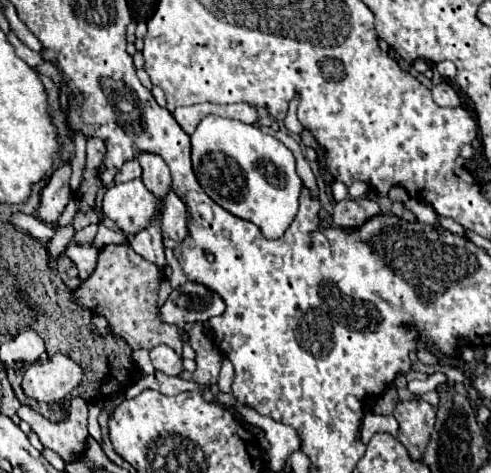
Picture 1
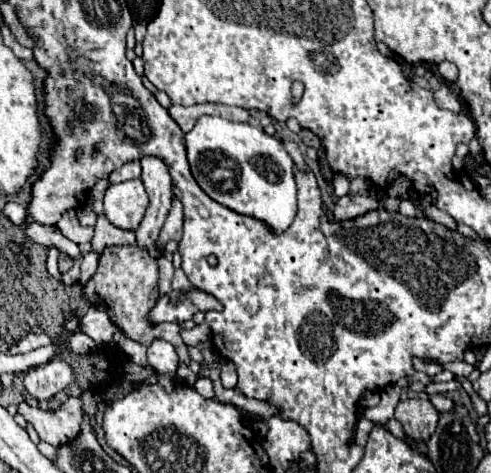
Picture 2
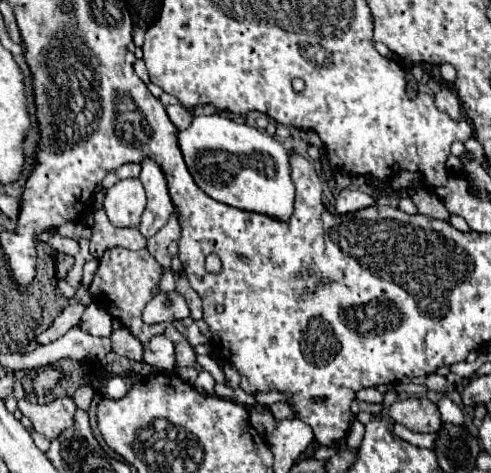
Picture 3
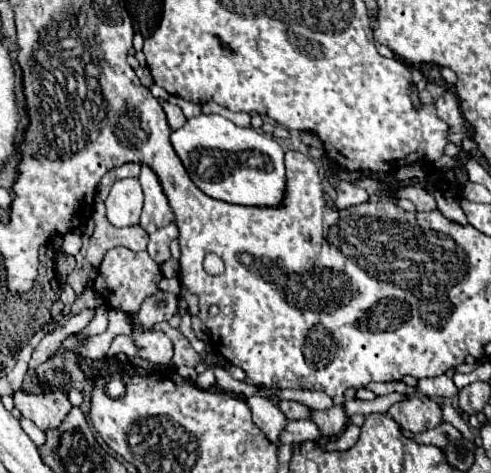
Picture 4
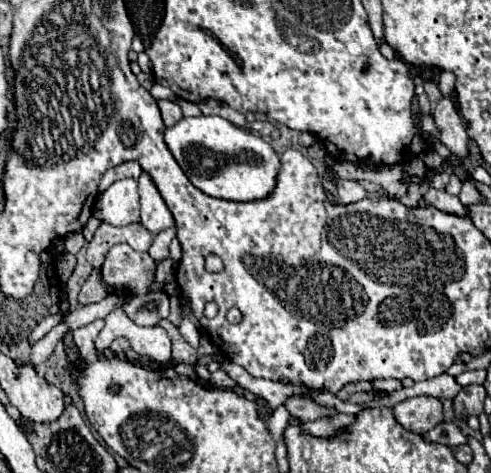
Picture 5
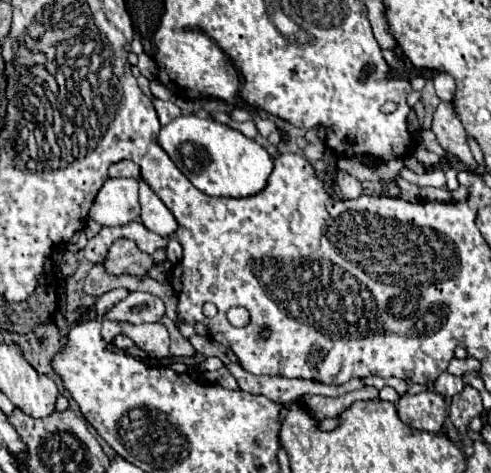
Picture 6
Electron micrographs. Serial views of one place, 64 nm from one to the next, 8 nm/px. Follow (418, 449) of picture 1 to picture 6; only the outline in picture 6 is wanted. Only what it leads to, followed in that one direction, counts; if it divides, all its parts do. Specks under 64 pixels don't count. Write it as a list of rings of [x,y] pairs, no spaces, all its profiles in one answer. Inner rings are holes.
[[[422,392],[416,396],[404,394],[396,402],[398,416],[404,424],[426,430],[426,432],[438,432],[446,418],[446,402],[440,394],[434,392]]]

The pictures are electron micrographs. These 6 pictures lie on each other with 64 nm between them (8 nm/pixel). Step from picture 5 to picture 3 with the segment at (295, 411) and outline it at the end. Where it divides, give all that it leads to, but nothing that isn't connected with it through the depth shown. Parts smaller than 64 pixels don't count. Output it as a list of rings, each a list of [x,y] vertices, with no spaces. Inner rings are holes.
[[[276,402],[276,404],[270,404],[270,406],[264,406],[264,408],[260,408],[260,410],[270,410],[270,414],[274,416],[274,418],[292,418],[294,416],[294,412],[292,412],[292,408],[288,406],[288,404],[284,404],[284,402]]]

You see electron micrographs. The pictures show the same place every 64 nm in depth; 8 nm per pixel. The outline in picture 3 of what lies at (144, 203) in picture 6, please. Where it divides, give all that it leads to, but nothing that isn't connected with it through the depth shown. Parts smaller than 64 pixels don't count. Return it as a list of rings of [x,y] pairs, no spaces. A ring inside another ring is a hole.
[[[152,158],[142,160],[140,182],[146,190],[148,204],[146,204],[146,210],[142,214],[142,222],[140,222],[138,230],[148,240],[168,222],[168,218],[174,210],[174,204],[172,204],[172,198],[168,192],[166,176],[164,176],[160,164],[154,162]]]

